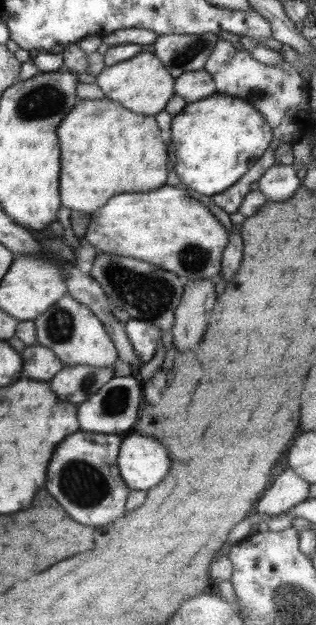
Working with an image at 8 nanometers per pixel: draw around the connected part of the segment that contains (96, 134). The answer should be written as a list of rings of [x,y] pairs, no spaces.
[[[108,97],[96,100],[80,99],[58,126],[60,142],[60,198],[62,206],[78,212],[94,212],[102,208],[114,194],[120,192],[148,192],[166,184],[168,178],[168,150],[166,136],[158,128],[152,115],[136,111],[114,102]]]

